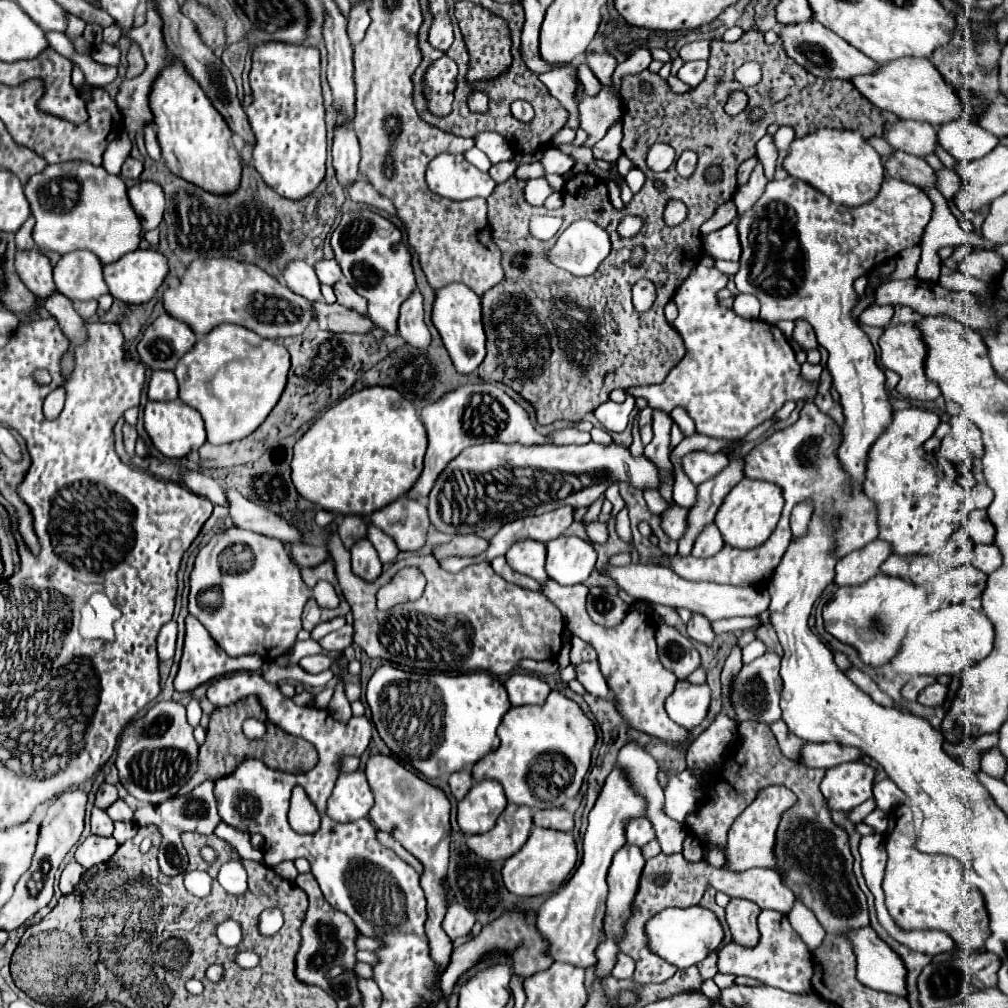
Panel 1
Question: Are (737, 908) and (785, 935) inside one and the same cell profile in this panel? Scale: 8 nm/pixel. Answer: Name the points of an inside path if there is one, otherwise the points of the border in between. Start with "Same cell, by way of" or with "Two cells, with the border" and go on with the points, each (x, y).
Two cells, with the border (732, 941), (737, 942), (738, 945), (746, 946), (747, 948), (752, 948), (753, 946), (757, 945), (757, 942), (760, 941), (758, 917), (762, 910)

